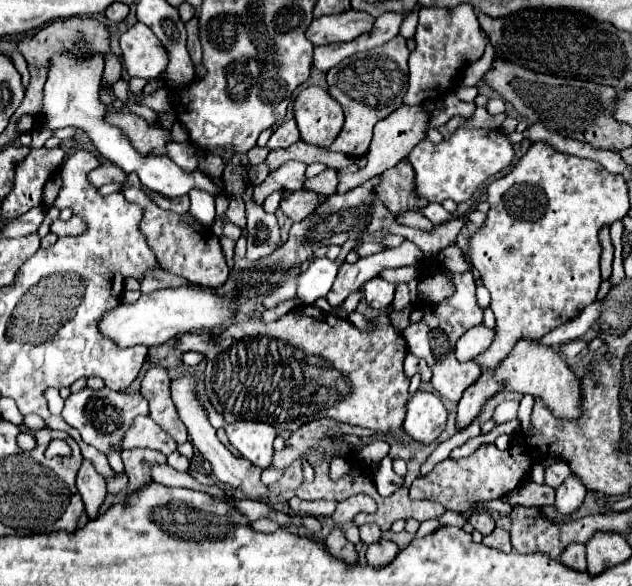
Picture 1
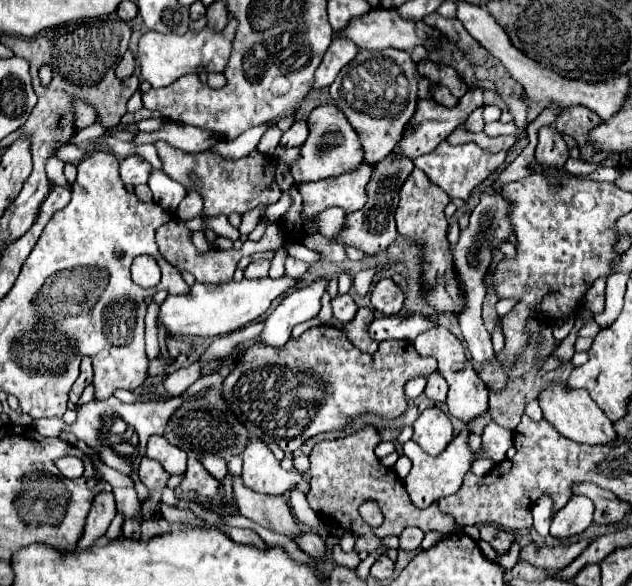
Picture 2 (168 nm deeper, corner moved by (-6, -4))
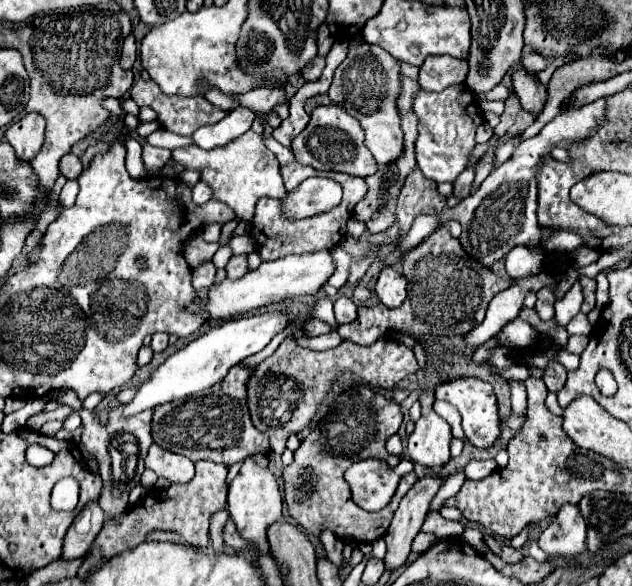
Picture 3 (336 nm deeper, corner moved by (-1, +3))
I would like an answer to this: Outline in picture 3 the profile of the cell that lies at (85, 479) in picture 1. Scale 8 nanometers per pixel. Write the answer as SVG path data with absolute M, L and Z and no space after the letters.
M94 501L92 505L86 505L80 517L76 517L76 521L72 523L72 529L68 529L66 533L64 547L62 547L62 559L70 561L70 559L84 557L90 551L102 525L104 525L104 513L98 507L98 503Z

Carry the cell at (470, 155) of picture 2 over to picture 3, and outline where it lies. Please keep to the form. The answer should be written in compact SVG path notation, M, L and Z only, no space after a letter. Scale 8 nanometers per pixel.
M452 85L441 92L420 90L413 100L413 111L418 117L418 137L416 137L416 161L426 179L436 183L452 183L468 163L468 155L474 149L476 129L484 121L478 99L468 91L468 99L460 99L462 88Z

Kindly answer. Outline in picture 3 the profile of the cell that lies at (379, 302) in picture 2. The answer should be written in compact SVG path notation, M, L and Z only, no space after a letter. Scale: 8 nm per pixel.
M384 267L374 291L380 303L386 307L398 307L406 299L406 277L392 267Z

